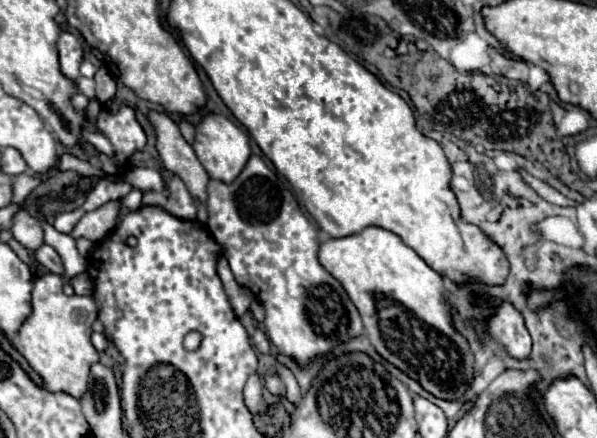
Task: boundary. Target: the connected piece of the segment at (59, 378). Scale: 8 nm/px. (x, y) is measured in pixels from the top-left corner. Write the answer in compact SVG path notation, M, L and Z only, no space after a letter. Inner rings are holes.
M40 274L34 280L32 314L22 324L16 344L18 352L40 374L44 388L52 392L66 392L82 398L88 390L90 366L100 360L92 346L92 322L98 316L98 306L92 296L66 296L62 292L62 278L56 274Z

